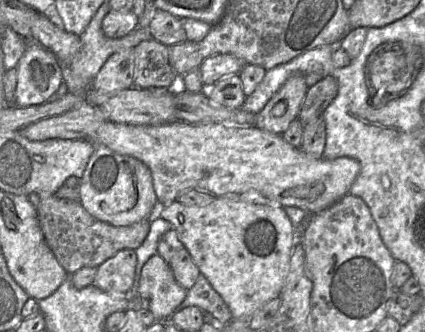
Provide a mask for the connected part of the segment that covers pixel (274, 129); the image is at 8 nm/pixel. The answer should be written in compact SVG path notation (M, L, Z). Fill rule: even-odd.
M302 73L290 76L267 105L256 114L253 125L261 130L282 135L298 118L308 88Z

